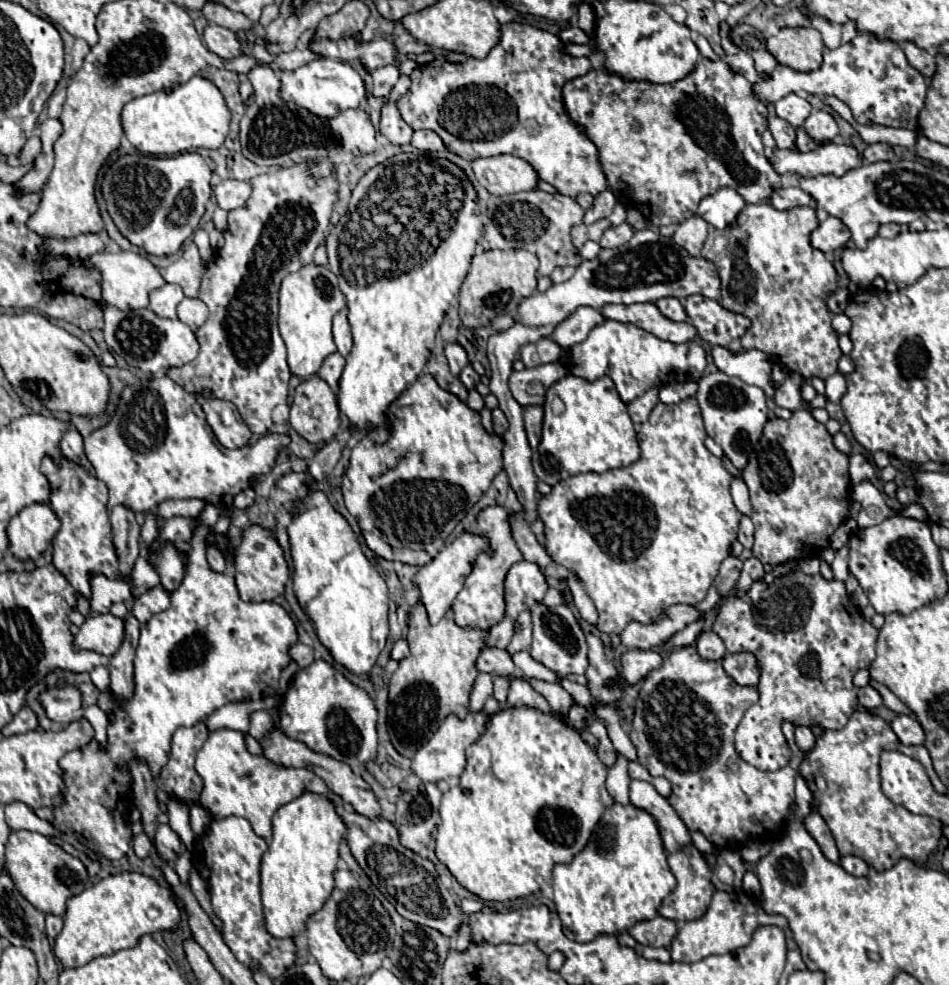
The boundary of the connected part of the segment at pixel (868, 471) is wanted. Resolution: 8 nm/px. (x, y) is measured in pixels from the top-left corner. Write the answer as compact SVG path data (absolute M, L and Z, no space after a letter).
M851 455L849 457L849 477L853 483L869 481L873 475L875 475L875 469L863 455Z

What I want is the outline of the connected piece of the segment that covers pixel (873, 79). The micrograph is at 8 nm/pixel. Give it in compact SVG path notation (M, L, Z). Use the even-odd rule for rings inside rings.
M859 33L853 41L843 43L833 51L825 51L823 63L817 71L801 73L785 65L777 65L773 73L753 83L753 95L765 103L775 103L791 91L833 95L849 105L855 121L861 125L873 121L885 127L903 127L915 131L919 111L925 103L927 83L925 77L907 63L899 43L879 41L871 33Z

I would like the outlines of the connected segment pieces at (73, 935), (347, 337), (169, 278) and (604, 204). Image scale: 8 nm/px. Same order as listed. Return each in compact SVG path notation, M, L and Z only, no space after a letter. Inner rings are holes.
M119 873L101 879L97 885L67 901L63 929L55 937L53 953L63 967L81 967L95 957L135 947L145 933L175 929L179 915L181 911L167 887L161 887L155 879L141 873Z
M347 309L339 311L333 319L333 341L337 345L337 351L347 357L351 347L353 347L353 339L351 339L351 327L347 321Z
M187 241L183 247L183 255L173 265L163 269L163 279L167 283L177 283L183 289L185 297L197 297L203 271L205 267L199 257L197 245L193 241Z
M613 191L599 193L595 197L595 203L591 205L591 209L587 209L587 213L585 213L585 225L591 225L591 223L595 223L595 221L599 221L603 217L609 217L615 203L617 203L617 197L615 197Z

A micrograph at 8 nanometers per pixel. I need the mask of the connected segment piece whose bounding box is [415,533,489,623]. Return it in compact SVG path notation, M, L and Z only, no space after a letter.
M463 533L461 537L457 537L451 545L447 545L443 551L439 551L439 555L423 565L415 577L419 593L421 593L421 601L429 613L429 621L437 623L445 611L451 607L453 599L457 597L457 593L461 591L465 577L469 575L469 569L473 565L473 561L477 559L477 555L481 553L481 549L487 549L489 539L485 535L475 535L475 533Z

